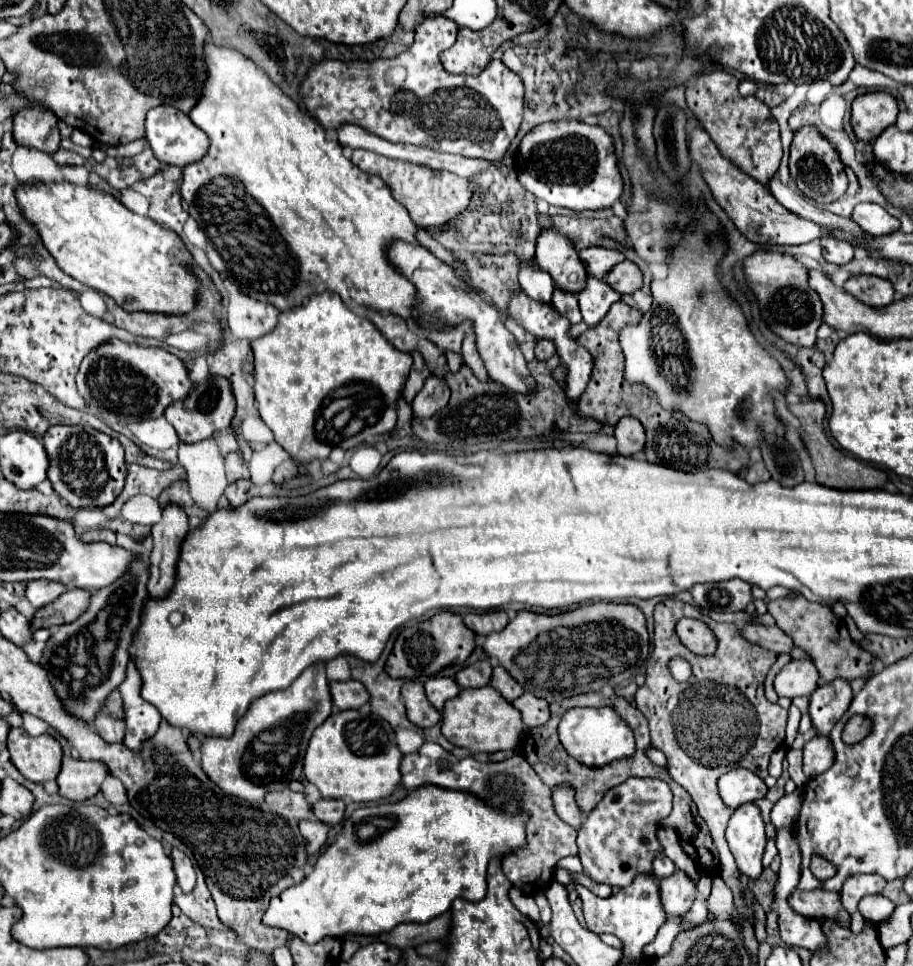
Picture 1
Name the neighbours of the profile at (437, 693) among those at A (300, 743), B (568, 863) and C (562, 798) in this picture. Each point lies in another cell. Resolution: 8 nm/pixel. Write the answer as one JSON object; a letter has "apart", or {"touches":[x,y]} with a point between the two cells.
{"A":"apart","B":"apart","C":"apart"}

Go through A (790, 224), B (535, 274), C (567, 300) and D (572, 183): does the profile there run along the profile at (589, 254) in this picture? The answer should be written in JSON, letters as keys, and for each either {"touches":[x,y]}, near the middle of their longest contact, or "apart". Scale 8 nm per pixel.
{"A":"apart","B":"apart","C":"apart","D":"apart"}

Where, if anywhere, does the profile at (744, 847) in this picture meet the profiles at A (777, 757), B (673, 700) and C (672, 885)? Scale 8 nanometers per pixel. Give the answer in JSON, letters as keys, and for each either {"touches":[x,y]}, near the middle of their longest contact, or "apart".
{"A":"apart","B":{"touches":[729,847]},"C":"apart"}

